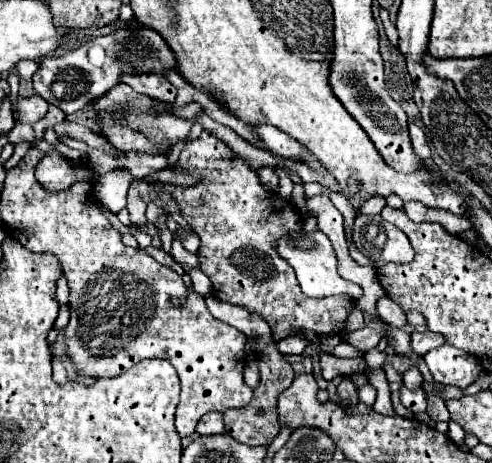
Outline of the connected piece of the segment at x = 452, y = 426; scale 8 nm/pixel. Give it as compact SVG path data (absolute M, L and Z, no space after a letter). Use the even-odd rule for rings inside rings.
M451 420L448 422L448 437L457 445L460 445L464 442L465 434L465 431L458 423L455 423L455 421Z

